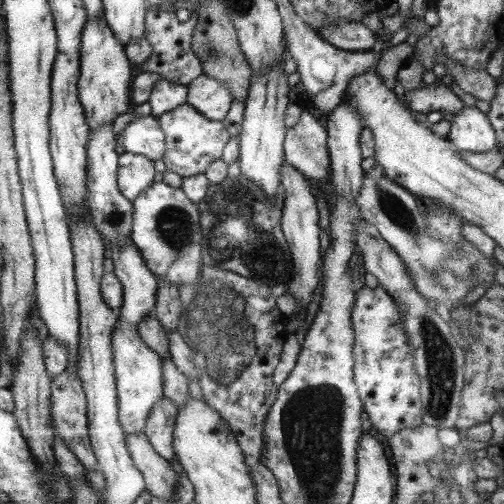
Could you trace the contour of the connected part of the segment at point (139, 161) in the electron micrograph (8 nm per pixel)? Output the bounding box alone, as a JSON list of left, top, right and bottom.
[118,152,156,203]

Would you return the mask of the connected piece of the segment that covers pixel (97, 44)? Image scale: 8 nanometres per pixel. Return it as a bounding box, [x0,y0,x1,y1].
[77,18,131,130]

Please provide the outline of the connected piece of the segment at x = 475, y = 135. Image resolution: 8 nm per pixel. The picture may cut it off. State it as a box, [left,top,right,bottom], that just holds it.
[448,106,497,153]

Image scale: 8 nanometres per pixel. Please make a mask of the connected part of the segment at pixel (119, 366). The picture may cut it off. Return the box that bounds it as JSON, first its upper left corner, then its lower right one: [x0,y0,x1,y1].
[112,317,164,435]

